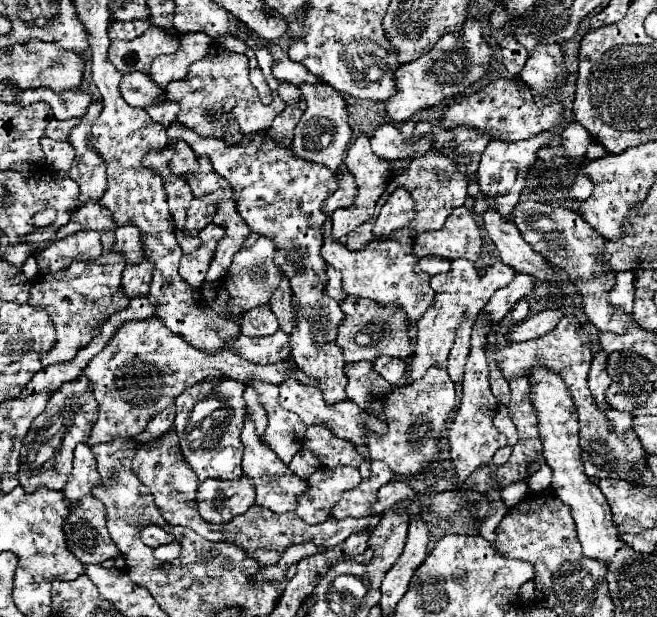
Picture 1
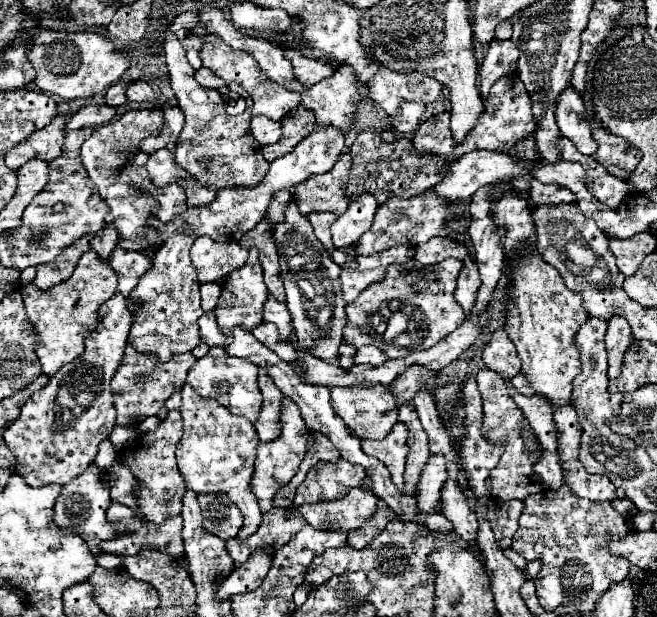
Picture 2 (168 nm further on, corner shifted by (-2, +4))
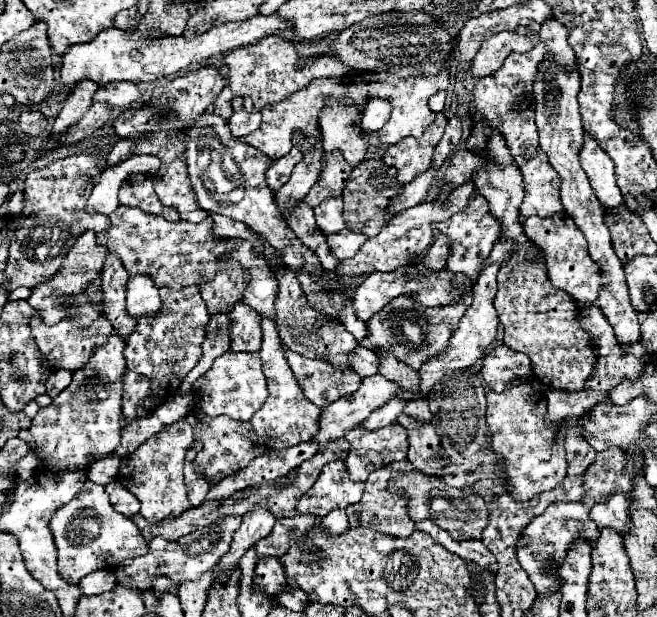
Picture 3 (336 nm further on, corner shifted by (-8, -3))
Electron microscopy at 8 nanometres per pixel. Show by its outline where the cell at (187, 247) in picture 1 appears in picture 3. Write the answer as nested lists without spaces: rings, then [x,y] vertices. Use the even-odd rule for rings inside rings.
[[[226,267],[216,273],[212,281],[200,285],[200,295],[210,311],[210,315],[232,311],[232,307],[242,299],[246,285],[246,273],[238,267]]]

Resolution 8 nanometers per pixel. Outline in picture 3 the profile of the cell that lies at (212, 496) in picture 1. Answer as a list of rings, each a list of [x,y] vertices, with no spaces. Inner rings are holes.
[[[224,517],[212,525],[198,529],[196,533],[190,533],[182,539],[176,539],[176,541],[166,541],[164,537],[154,537],[148,541],[148,553],[146,555],[134,557],[134,559],[124,559],[124,563],[116,565],[116,569],[114,569],[116,583],[124,583],[124,587],[146,591],[152,587],[152,579],[160,577],[160,575],[172,579],[178,585],[182,581],[198,579],[200,573],[214,567],[222,559],[222,555],[228,553],[232,537],[234,537],[236,529],[240,527],[240,521],[242,521],[240,517]]]

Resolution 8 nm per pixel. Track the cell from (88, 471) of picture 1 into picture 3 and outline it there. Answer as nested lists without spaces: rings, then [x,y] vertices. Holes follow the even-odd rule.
[[[86,481],[80,495],[60,507],[56,515],[50,519],[50,531],[54,535],[54,543],[58,547],[58,571],[60,577],[68,583],[80,583],[82,577],[88,573],[108,569],[112,571],[120,561],[136,555],[144,555],[148,551],[146,539],[140,535],[138,527],[132,519],[120,515],[114,511],[114,507],[108,501],[108,495],[102,485],[96,485],[92,481]],[[86,519],[92,519],[98,523],[98,531],[86,529]]]

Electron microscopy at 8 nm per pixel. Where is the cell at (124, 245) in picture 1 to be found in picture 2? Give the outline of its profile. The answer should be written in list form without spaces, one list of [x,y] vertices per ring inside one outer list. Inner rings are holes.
[[[120,244],[110,254],[110,266],[118,274],[118,290],[126,296],[134,290],[138,280],[150,270],[150,258],[142,256],[140,252],[126,252]]]

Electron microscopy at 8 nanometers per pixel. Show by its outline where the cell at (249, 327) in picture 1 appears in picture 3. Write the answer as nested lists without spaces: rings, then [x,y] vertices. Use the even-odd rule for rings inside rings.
[[[284,349],[284,355],[294,371],[294,377],[304,389],[304,395],[320,409],[360,387],[362,379],[356,371],[352,371],[352,367],[332,367],[322,359],[306,359],[288,349]]]

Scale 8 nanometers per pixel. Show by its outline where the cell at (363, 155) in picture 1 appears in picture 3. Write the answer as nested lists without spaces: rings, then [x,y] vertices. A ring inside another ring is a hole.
[[[344,229],[336,235],[326,235],[326,243],[328,243],[328,247],[332,249],[332,255],[338,261],[344,261],[344,259],[356,255],[356,251],[362,247],[362,243],[366,239],[368,239],[366,235],[354,233],[354,231],[348,231],[348,229]]]

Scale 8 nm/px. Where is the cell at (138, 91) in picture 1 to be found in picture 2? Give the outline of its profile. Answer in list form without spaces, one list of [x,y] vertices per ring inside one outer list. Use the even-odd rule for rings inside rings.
[[[120,80],[118,84],[112,84],[108,88],[106,96],[104,96],[104,102],[110,104],[110,106],[122,106],[122,104],[126,104],[126,100],[128,100],[126,90],[128,90],[130,84],[132,84],[132,80]]]

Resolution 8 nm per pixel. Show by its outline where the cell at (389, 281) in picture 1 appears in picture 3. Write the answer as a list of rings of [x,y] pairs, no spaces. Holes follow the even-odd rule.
[[[340,197],[322,201],[322,203],[314,209],[314,215],[316,215],[318,227],[320,227],[326,235],[338,233],[338,231],[346,229],[344,219],[342,219],[342,199],[340,199]]]

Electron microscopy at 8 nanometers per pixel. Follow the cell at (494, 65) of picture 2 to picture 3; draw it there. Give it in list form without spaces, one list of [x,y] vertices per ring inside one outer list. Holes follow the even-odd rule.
[[[529,30],[527,35],[532,37],[535,43],[532,51],[508,55],[504,65],[496,73],[476,81],[474,99],[470,103],[470,115],[480,115],[480,123],[472,127],[472,133],[466,139],[466,147],[474,153],[484,153],[488,143],[488,131],[500,131],[502,137],[506,139],[506,147],[510,149],[524,177],[524,201],[520,205],[520,215],[552,217],[556,213],[562,213],[561,179],[551,165],[546,165],[548,157],[544,155],[538,143],[538,131],[534,123],[534,89],[532,89],[534,77],[538,73],[538,65],[544,59],[545,47],[538,39],[537,33]]]

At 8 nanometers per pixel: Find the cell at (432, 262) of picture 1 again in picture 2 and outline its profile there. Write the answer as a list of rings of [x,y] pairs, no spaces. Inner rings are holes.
[[[454,258],[420,270],[406,264],[390,264],[384,280],[370,284],[352,304],[346,304],[348,322],[344,328],[344,342],[354,348],[372,344],[382,348],[388,358],[402,358],[412,350],[432,348],[466,318],[452,296],[460,268],[462,262]],[[414,286],[418,288],[416,292],[412,290]]]

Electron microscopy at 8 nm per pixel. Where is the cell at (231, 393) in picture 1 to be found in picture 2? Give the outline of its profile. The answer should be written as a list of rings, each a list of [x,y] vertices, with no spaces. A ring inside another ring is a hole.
[[[184,384],[182,388],[180,414],[184,420],[184,434],[178,444],[176,458],[188,490],[194,490],[196,494],[226,492],[244,514],[244,524],[238,532],[238,538],[244,540],[254,530],[258,530],[262,522],[260,506],[250,488],[256,446],[260,442],[254,426],[244,416],[234,416],[228,408],[222,408],[222,404],[218,404],[216,400],[206,400],[198,396],[194,388],[190,388],[190,384]]]

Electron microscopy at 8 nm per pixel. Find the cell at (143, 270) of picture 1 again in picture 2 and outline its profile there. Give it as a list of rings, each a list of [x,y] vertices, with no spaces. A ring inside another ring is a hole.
[[[120,292],[106,300],[98,310],[98,328],[86,338],[84,354],[62,366],[46,388],[34,392],[22,406],[18,420],[6,428],[4,440],[16,456],[16,474],[20,474],[26,484],[46,486],[56,482],[64,486],[94,462],[98,444],[106,440],[114,428],[116,410],[112,406],[110,380],[122,360],[136,310],[138,304]]]

